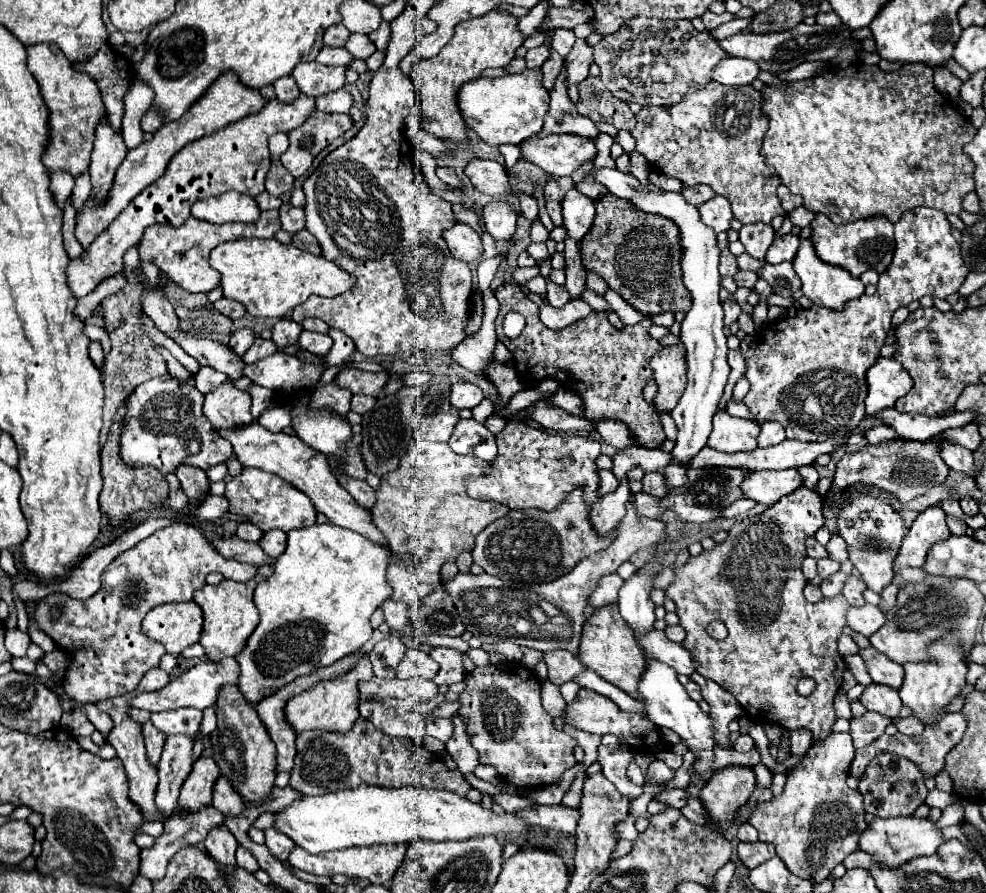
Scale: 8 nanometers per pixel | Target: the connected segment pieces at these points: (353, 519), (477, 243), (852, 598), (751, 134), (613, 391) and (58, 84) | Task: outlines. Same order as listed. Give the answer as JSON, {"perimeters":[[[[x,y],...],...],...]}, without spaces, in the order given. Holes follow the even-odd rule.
{"perimeters":[[[[257,422],[245,426],[245,428],[233,430],[233,432],[219,432],[219,434],[233,444],[235,456],[239,458],[239,462],[243,466],[253,466],[253,468],[261,468],[261,470],[279,474],[281,478],[291,482],[295,488],[305,492],[311,498],[311,502],[315,504],[315,508],[319,512],[323,512],[333,524],[337,524],[341,528],[349,528],[353,532],[359,532],[361,536],[381,544],[383,548],[387,548],[389,550],[389,566],[401,562],[401,558],[389,548],[383,532],[373,524],[371,514],[365,508],[357,506],[353,496],[337,482],[333,472],[329,472],[329,464],[327,464],[327,456],[325,454],[309,448],[297,436],[289,436],[289,434],[281,434],[281,432],[273,434],[273,432],[265,430],[263,426],[259,426]]],[[[455,222],[453,228],[449,228],[445,234],[443,234],[447,246],[449,246],[449,252],[457,258],[457,260],[463,260],[463,262],[473,262],[481,256],[483,252],[483,244],[481,244],[481,236],[467,224],[463,222]]],[[[851,574],[849,580],[847,580],[845,586],[843,586],[843,596],[847,598],[847,602],[849,602],[851,606],[861,606],[861,604],[865,604],[865,600],[863,600],[863,590],[865,590],[865,588],[867,588],[865,582],[863,582],[859,576]]],[[[709,82],[705,88],[687,94],[679,104],[645,106],[637,114],[637,126],[631,132],[637,144],[635,150],[643,154],[651,166],[657,166],[669,178],[681,180],[685,188],[697,184],[711,186],[719,196],[725,196],[731,202],[735,210],[735,218],[741,224],[753,224],[753,222],[771,224],[775,216],[785,216],[787,212],[783,210],[777,198],[777,188],[781,186],[781,178],[771,166],[765,164],[765,158],[761,154],[763,134],[767,132],[767,122],[763,128],[765,116],[761,116],[761,104],[763,104],[761,92],[757,92],[751,86],[729,88],[717,82]]],[[[517,284],[499,286],[495,290],[495,298],[501,306],[495,320],[497,338],[509,348],[525,388],[553,378],[561,388],[575,390],[583,398],[585,416],[589,420],[621,420],[645,448],[657,448],[665,440],[655,408],[643,398],[643,386],[651,378],[649,360],[663,348],[647,332],[651,326],[649,318],[635,326],[617,330],[611,326],[605,312],[593,310],[587,318],[581,318],[561,330],[549,330],[539,320],[539,306],[527,298]],[[507,312],[519,312],[527,320],[521,336],[513,340],[503,336],[503,318]]],[[[55,44],[29,46],[27,68],[35,76],[41,96],[49,110],[49,140],[47,140],[45,156],[41,156],[41,162],[49,168],[49,174],[69,172],[73,178],[77,178],[89,170],[95,130],[97,124],[105,118],[101,92],[89,76],[73,70],[71,62],[63,56],[61,50],[55,48]]]]}

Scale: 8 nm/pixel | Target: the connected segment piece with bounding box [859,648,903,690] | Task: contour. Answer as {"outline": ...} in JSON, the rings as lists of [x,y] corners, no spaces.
{"outline":[[[867,648],[859,652],[867,664],[869,676],[875,684],[887,684],[895,690],[901,688],[903,684],[903,666],[895,664],[893,660],[889,660],[885,654],[877,652],[875,648]]]}

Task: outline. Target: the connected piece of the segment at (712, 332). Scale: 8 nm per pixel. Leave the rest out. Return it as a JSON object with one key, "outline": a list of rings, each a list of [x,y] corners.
{"outline":[[[601,168],[595,172],[589,172],[599,180],[613,196],[631,202],[637,210],[647,212],[647,214],[659,214],[669,220],[673,220],[679,228],[679,238],[681,238],[681,272],[683,272],[683,284],[693,298],[691,310],[685,314],[681,322],[681,340],[687,348],[687,390],[679,404],[673,410],[673,420],[677,424],[677,440],[673,452],[673,464],[665,468],[665,486],[669,490],[677,490],[685,486],[687,480],[687,468],[689,460],[705,446],[709,432],[711,432],[711,420],[717,412],[717,404],[723,396],[723,388],[727,384],[729,376],[729,364],[727,364],[727,340],[723,334],[723,308],[719,300],[719,290],[721,290],[721,274],[719,274],[719,246],[717,246],[717,234],[701,224],[701,216],[695,206],[691,206],[681,192],[653,192],[645,184],[641,184],[635,176],[625,174],[617,168]]]}

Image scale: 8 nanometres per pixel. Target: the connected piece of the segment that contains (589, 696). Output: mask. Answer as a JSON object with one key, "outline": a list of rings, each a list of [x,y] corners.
{"outline":[[[579,690],[575,700],[571,704],[565,706],[565,718],[567,718],[567,724],[583,730],[583,732],[591,732],[591,734],[597,734],[597,736],[603,736],[603,734],[613,734],[617,736],[621,742],[637,748],[637,750],[655,750],[659,744],[661,744],[661,736],[659,736],[659,730],[653,722],[649,722],[647,718],[639,716],[639,714],[629,714],[629,712],[623,712],[615,702],[611,702],[609,698],[593,692],[593,690]]]}

